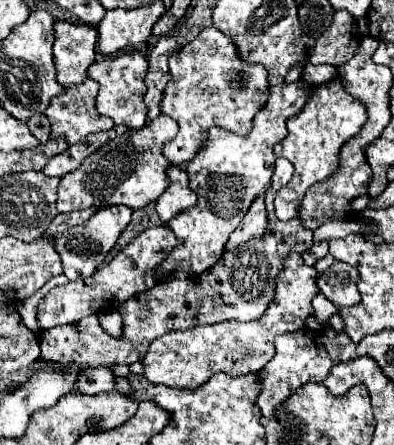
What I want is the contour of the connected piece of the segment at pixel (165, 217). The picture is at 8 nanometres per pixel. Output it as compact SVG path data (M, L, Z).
M172 165L168 169L168 177L170 177L172 185L156 201L156 211L162 219L162 223L168 223L172 217L176 217L178 213L182 213L184 209L188 209L196 203L196 193L188 187L186 171Z

